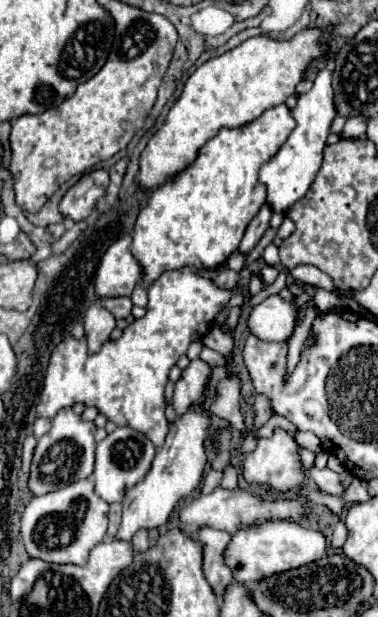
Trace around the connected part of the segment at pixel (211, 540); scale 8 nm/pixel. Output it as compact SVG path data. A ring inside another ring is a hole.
M202 526L200 530L196 530L196 536L204 544L204 576L220 596L232 582L232 570L224 566L224 546L228 546L230 534L222 530L208 530L208 526Z

